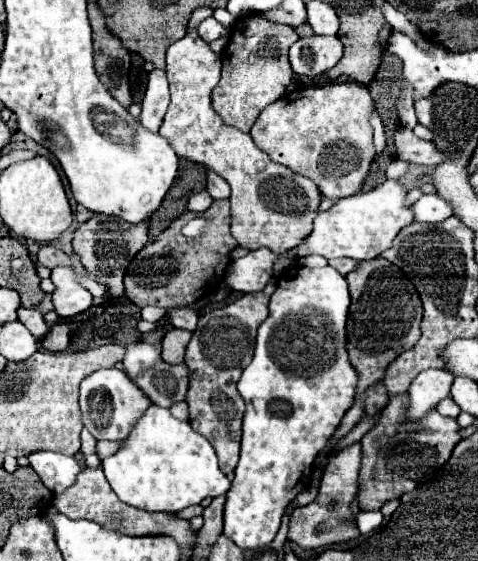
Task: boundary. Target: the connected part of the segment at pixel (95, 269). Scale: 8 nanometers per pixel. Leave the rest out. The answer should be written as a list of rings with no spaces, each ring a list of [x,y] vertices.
[[[95,213],[89,221],[81,223],[77,231],[73,233],[73,249],[79,255],[85,269],[95,275],[99,283],[105,283],[109,287],[107,297],[117,299],[123,295],[123,275],[129,265],[129,261],[141,251],[147,243],[147,221],[141,223],[127,223],[113,215],[101,215]]]

